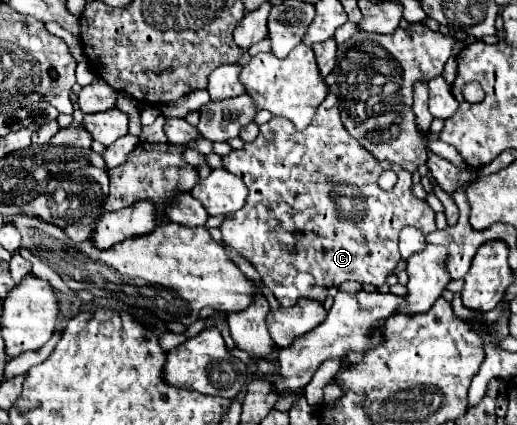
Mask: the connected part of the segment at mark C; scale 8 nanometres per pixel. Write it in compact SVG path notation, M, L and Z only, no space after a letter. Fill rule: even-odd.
M328 92L326 100L318 106L308 128L298 132L286 118L272 118L260 126L260 134L254 142L222 156L222 166L230 174L242 178L250 190L246 206L234 212L234 216L226 216L220 224L222 244L238 252L258 270L262 282L284 308L294 306L300 298L324 302L324 292L346 280L372 284L376 288L382 286L388 274L398 266L400 230L404 226L414 226L424 234L436 230L432 208L410 194L412 174L398 164L378 162L370 152L362 150L340 122L338 98L332 96L332 92ZM384 170L394 170L398 174L398 182L390 192L378 188L378 178ZM340 198L364 198L364 212L358 212L358 218L340 216ZM294 232L302 232L302 240L296 240Z

